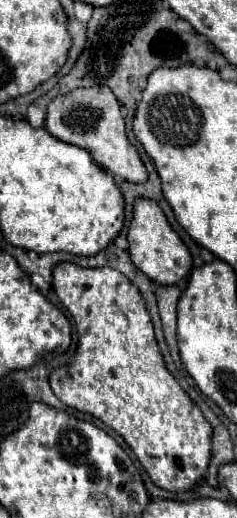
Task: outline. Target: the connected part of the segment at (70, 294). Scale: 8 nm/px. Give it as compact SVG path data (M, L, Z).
M62 263L54 269L52 289L74 317L79 336L70 367L60 366L52 371L50 383L56 397L76 411L90 413L122 435L158 487L174 493L192 491L208 471L212 457L212 425L204 419L200 407L188 397L180 383L168 373L154 337L150 313L138 287L116 269L82 269L74 263Z

